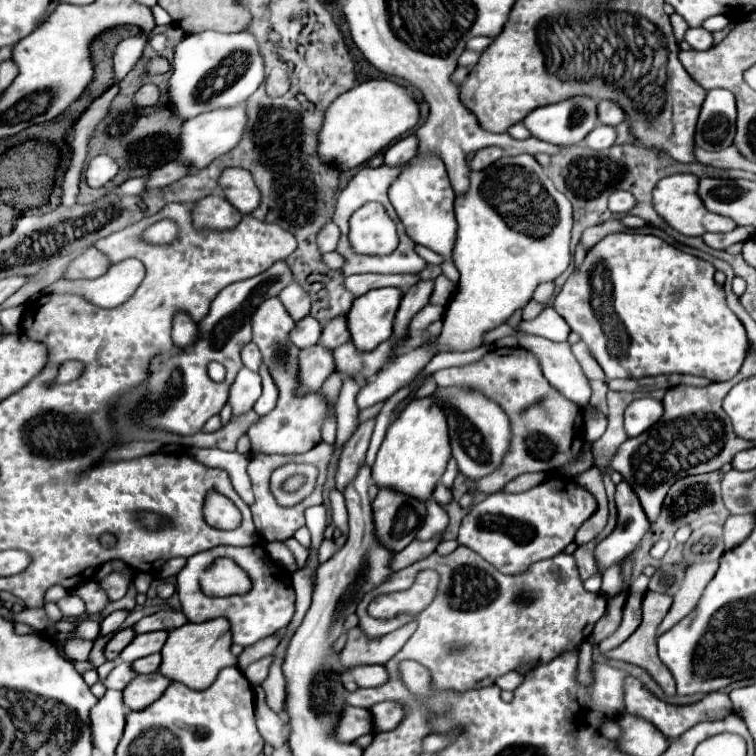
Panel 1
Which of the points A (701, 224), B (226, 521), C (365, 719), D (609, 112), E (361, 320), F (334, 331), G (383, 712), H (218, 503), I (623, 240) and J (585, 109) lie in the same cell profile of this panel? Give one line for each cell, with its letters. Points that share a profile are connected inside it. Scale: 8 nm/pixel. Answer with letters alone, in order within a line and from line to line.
A
B H
C
D
E
F
G
I
J

